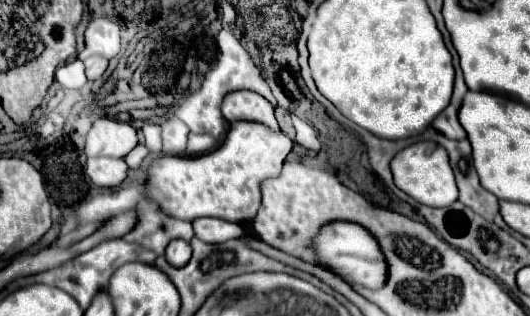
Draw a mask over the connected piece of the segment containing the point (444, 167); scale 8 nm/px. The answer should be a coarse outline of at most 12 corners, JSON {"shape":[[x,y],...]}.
{"shape":[[428,140],[392,160],[394,184],[420,204],[458,200],[448,154]]}

